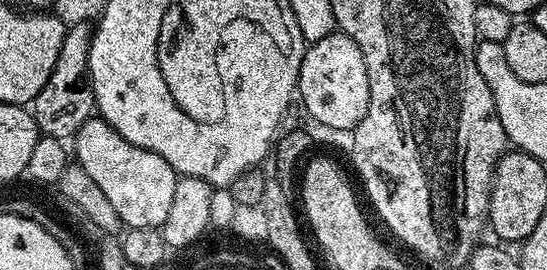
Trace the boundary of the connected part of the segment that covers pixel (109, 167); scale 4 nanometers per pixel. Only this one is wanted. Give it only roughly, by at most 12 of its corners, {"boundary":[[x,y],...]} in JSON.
{"boundary":[[106,120],[72,156],[126,228],[161,228],[179,175]]}

